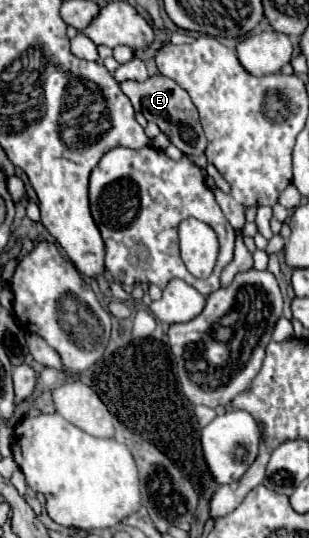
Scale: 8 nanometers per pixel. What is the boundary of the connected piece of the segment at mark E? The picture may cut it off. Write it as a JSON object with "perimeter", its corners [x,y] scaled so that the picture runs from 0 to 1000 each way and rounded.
{"perimeter":[[[524,138],[485,141],[472,152],[382,152],[382,160],[401,167],[401,175],[421,182],[440,208],[453,208],[479,227],[511,230],[511,238],[557,260],[563,271],[589,279],[602,290],[641,290],[667,279],[667,253],[641,227],[641,204],[628,193],[615,193],[615,178],[595,164],[583,164],[557,145],[537,145]]]}

